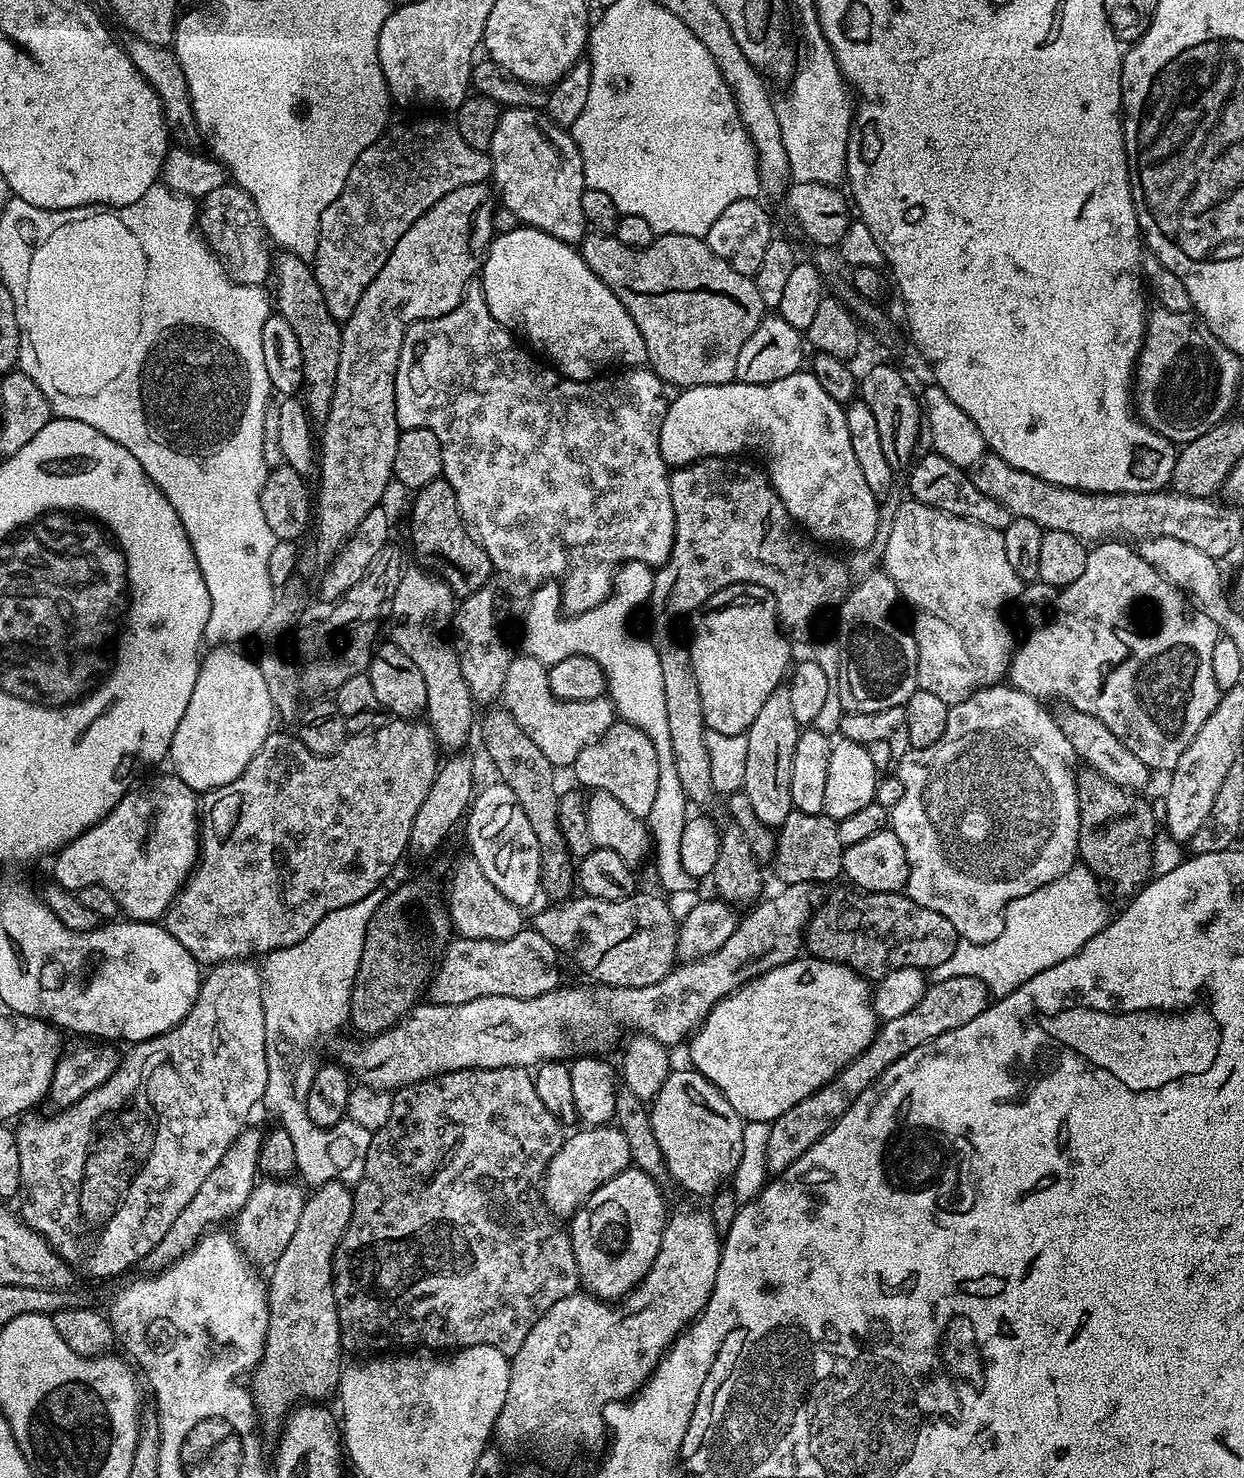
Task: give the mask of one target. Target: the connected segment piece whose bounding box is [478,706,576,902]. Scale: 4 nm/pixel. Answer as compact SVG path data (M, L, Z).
M503 706L489 707L484 721L479 721L478 732L484 735L484 748L496 767L499 779L510 790L514 790L514 798L518 798L518 806L522 806L522 814L530 822L530 830L534 830L534 838L538 838L540 847L540 887L543 895L548 895L552 902L563 902L573 895L576 888L576 864L572 851L566 846L566 838L558 822L558 806L562 795L556 789L557 769L530 742L530 734L514 722L514 714L510 714Z

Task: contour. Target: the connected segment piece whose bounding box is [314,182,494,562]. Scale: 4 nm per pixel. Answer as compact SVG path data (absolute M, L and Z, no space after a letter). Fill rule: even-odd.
M484 182L462 186L446 194L446 198L442 198L433 208L426 210L426 214L417 218L414 226L410 226L410 230L406 230L406 234L398 238L394 250L390 250L390 258L386 258L382 270L378 270L370 286L362 290L362 298L358 298L358 306L354 306L354 314L343 321L340 330L342 358L338 358L334 398L328 419L322 424L324 453L321 451L318 456L320 489L315 489L314 492L316 552L324 562L335 557L345 542L356 533L362 518L366 518L372 508L381 507L384 487L393 483L394 454L402 431L396 421L394 382L404 335L409 326L417 324L419 320L433 320L442 314L450 314L450 310L457 308L464 298L469 287L467 284L471 280L473 283L478 272L476 244L480 250L484 250L492 242L492 237L488 234L488 220L493 214L494 196L490 188L488 193L487 187L489 185Z

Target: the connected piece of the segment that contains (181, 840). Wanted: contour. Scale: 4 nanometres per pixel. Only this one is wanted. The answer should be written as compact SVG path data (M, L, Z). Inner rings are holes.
M167 775L141 788L129 787L106 818L55 853L51 879L75 893L82 886L103 886L114 894L125 917L135 922L159 921L196 867L200 846L197 793L176 775Z

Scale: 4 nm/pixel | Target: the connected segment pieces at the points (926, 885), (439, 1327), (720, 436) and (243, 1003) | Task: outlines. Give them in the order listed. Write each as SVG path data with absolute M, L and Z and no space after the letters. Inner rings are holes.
M997 682L991 686L977 688L962 702L951 705L946 718L946 730L934 746L926 746L919 750L909 750L899 757L898 775L902 778L902 798L898 806L890 810L890 831L898 834L898 842L902 842L902 850L906 850L908 859L908 887L906 894L918 906L926 906L926 910L934 910L934 914L942 914L950 926L954 926L957 937L969 944L985 944L994 942L998 934L1002 934L1004 911L1008 904L1069 872L1077 863L1080 851L1080 789L1078 776L1072 773L1072 764L1076 760L1074 750L1062 734L1059 723L1047 712L1045 705L1035 696L1013 688L1011 683Z
M463 1068L408 1084L393 1095L390 1122L386 1122L382 1130L372 1133L372 1141L366 1150L366 1166L352 1193L352 1217L332 1259L332 1285L340 1323L340 1342L345 1353L364 1352L367 1348L412 1350L415 1344L425 1344L428 1350L459 1350L489 1344L511 1358L520 1349L522 1342L526 1342L526 1334L530 1334L538 1318L542 1318L542 1314L546 1314L554 1302L566 1298L581 1287L569 1229L565 1225L563 1228L560 1225L563 1223L544 1205L540 1185L548 1164L564 1145L566 1132L559 1118L550 1114L546 1106L542 1106L542 1098L538 1098L538 1090L534 1090L532 1077L533 1073L526 1068ZM444 1116L456 1116L456 1120L460 1120L456 1128L464 1132L464 1140L456 1144L452 1160L440 1168L440 1176L436 1176L432 1184L420 1184L420 1140L424 1140L424 1136L436 1136Z
M801 370L795 372L794 374L790 374L790 378L782 378L778 382L770 382L769 384L742 384L739 382L733 382L731 384L715 384L714 386L694 386L693 388L683 389L679 394L680 396L671 397L668 409L666 410L666 414L662 418L662 430L660 431L660 449L662 450L662 458L664 459L664 463L669 466L683 466L686 464L695 464L698 460L708 460L711 456L723 456L725 458L736 458L741 454L748 454L744 452L757 452L758 455L761 456L764 461L762 461L763 467L766 469L768 473L769 480L772 481L772 485L774 486L774 490L780 495L782 498L782 502L786 506L786 510L791 514L793 521L809 537L815 538L817 541L823 542L825 545L828 544L845 544L848 548L868 548L872 543L876 540L876 531L880 528L880 512L876 509L876 504L878 504L878 497L876 497L872 491L870 490L870 485L866 482L866 478L862 475L862 470L858 467L858 458L854 458L854 446L850 446L850 430L846 430L846 418L844 417L844 408L838 402L834 402L834 398L830 398L830 394L826 394L826 390L822 390L822 385L818 383L818 378L814 378L811 374L811 371Z
M248 958L241 960L223 960L221 964L211 965L207 969L206 975L201 979L198 998L194 1006L182 1018L178 1026L174 1026L165 1036L156 1036L152 1040L144 1040L141 1044L131 1045L126 1055L121 1059L120 1065L94 1090L90 1090L78 1102L74 1102L68 1107L74 1110L74 1114L92 1114L92 1132L96 1130L96 1138L92 1140L90 1146L102 1146L102 1168L98 1166L98 1176L88 1176L88 1192L84 1192L84 1208L86 1212L22 1212L22 1219L33 1232L37 1232L59 1256L70 1265L77 1273L84 1276L116 1276L119 1272L127 1270L131 1264L139 1265L158 1242L162 1242L162 1237L170 1226L174 1226L174 1218L182 1214L186 1204L198 1191L198 1186L209 1176L210 1170L222 1162L222 1154L238 1138L238 1134L243 1132L249 1123L248 1115L255 1110L264 1099L266 1082L268 1081L268 1063L266 1062L266 1018L264 1017L264 982L262 972L259 967L252 965L253 961Z

